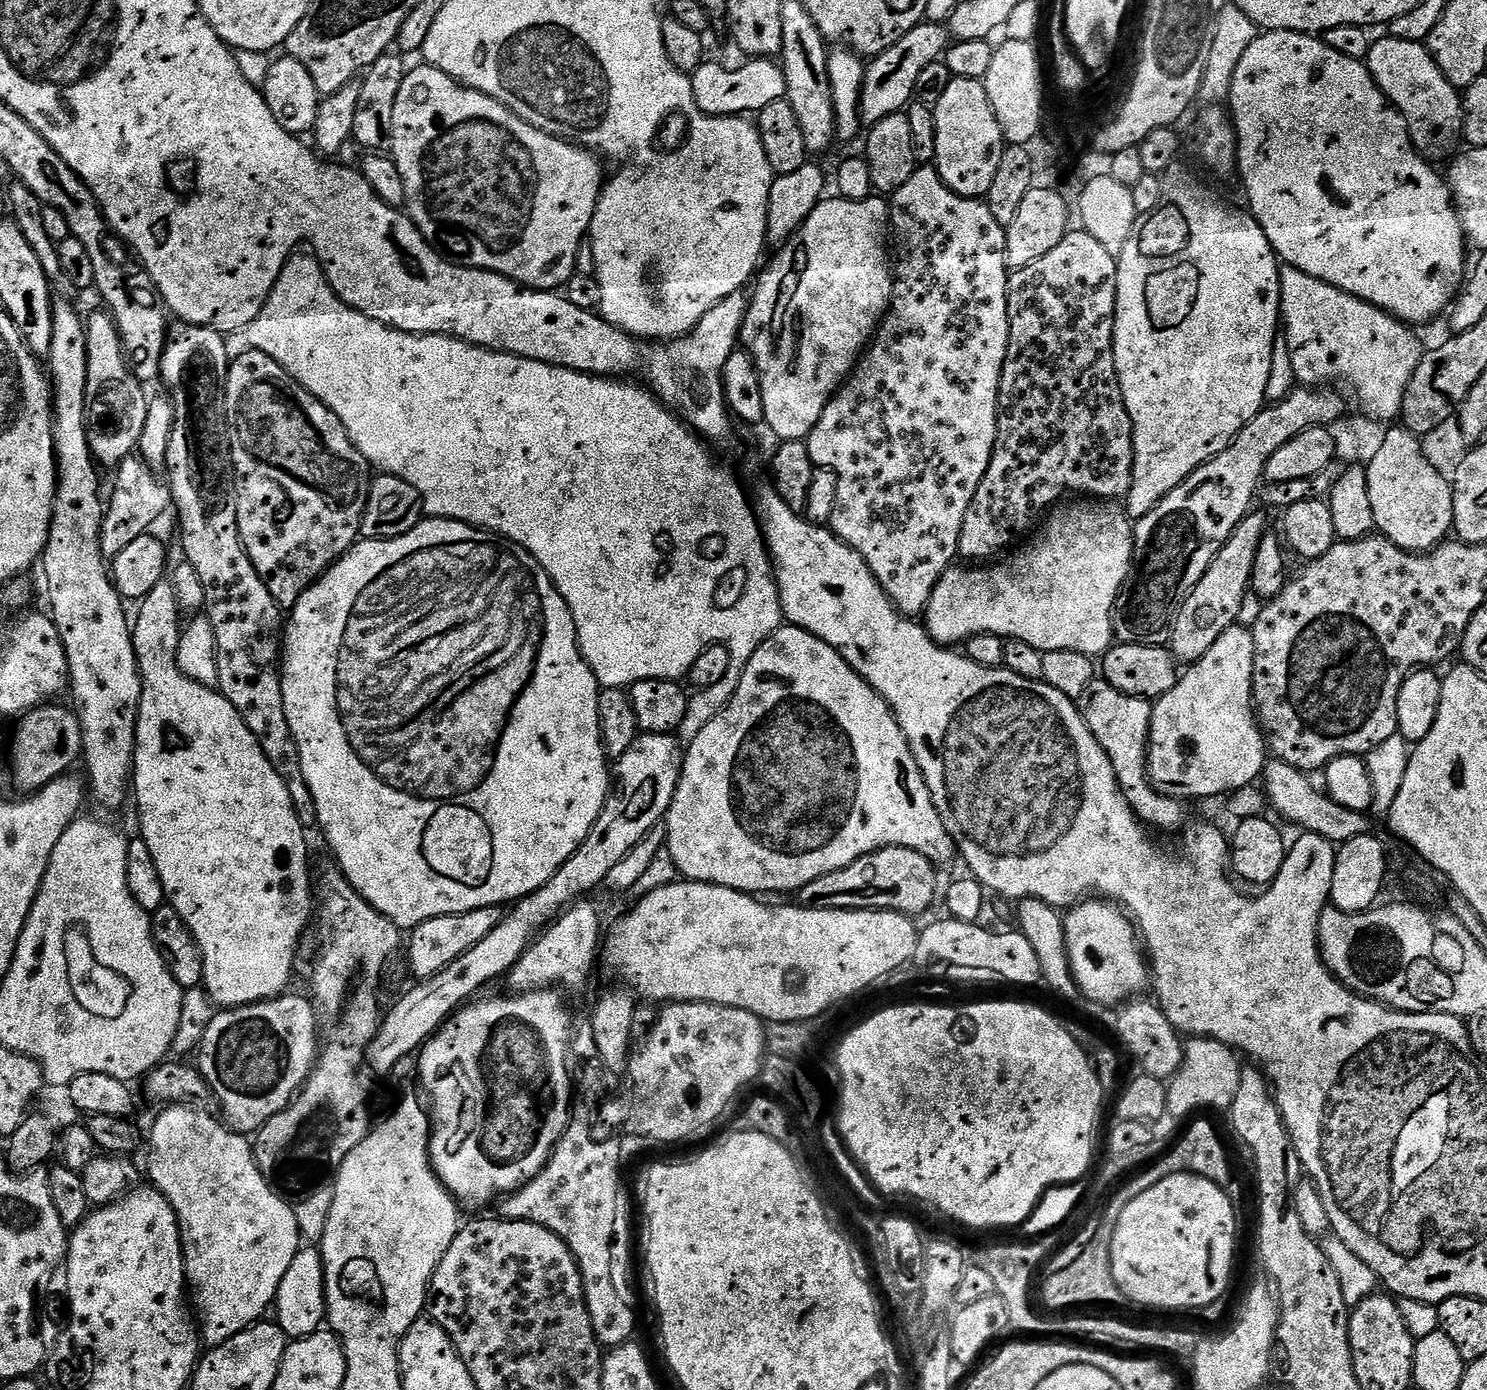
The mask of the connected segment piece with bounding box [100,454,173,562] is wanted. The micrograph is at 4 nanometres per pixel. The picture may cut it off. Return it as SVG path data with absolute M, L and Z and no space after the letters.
M133 454L127 456L122 463L115 469L116 472L116 489L112 492L112 500L107 501L104 521L102 522L102 530L100 531L100 549L104 555L105 561L112 561L115 556L122 554L122 550L126 550L126 546L130 546L130 542L134 542L138 538L149 535L150 530L156 524L156 519L163 514L164 511L173 507L172 489L169 487L167 479L155 476L153 469L139 455Z

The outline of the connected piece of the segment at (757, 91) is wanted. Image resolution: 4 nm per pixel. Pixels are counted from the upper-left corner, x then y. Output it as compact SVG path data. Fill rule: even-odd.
M753 57L744 63L734 70L726 70L722 65L706 60L690 74L697 111L716 117L748 116L758 114L771 102L787 95L783 67L775 59Z

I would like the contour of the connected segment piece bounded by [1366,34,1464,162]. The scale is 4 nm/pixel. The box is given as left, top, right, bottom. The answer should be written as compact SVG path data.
M1384 34L1381 40L1373 39L1366 63L1368 73L1376 80L1376 85L1402 114L1416 151L1429 162L1444 160L1447 156L1447 160L1455 157L1458 152L1456 147L1461 147L1464 138L1464 102L1461 93L1448 81L1446 74L1442 74L1438 62L1434 62L1434 58L1428 52L1427 43L1406 42L1390 34Z

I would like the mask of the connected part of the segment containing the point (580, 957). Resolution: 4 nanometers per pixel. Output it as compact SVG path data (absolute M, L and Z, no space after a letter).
M576 902L573 903L571 906L564 909L563 912L560 913L559 916L556 917L555 920L552 921L551 924L548 925L547 928L544 929L543 932L540 933L539 936L536 937L535 940L533 940L532 944L528 949L524 951L522 954L522 958L518 961L518 963L515 964L515 966L512 967L511 972L508 973L506 977L506 983L509 984L511 991L513 993L519 994L522 992L531 992L533 990L548 990L551 989L553 986L560 986L556 984L569 984L572 988L580 988L583 986L584 983L588 980L588 975L592 972L592 967L596 964L596 951L601 951L602 948L602 932L600 936L600 912L598 909L595 908L592 904L584 904L588 902Z

